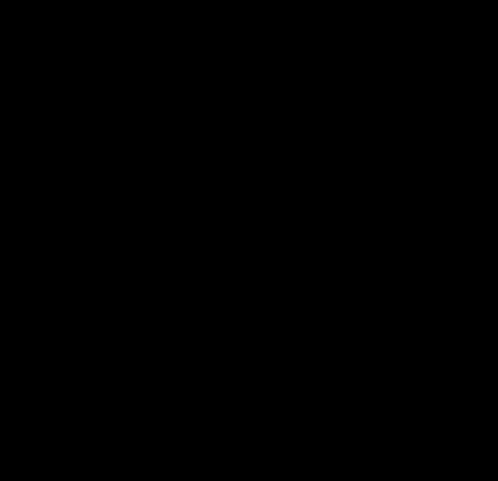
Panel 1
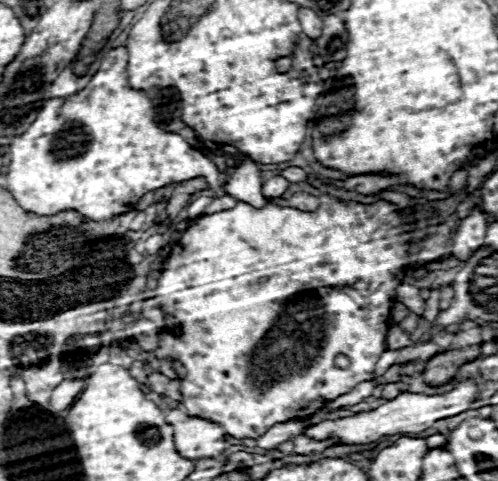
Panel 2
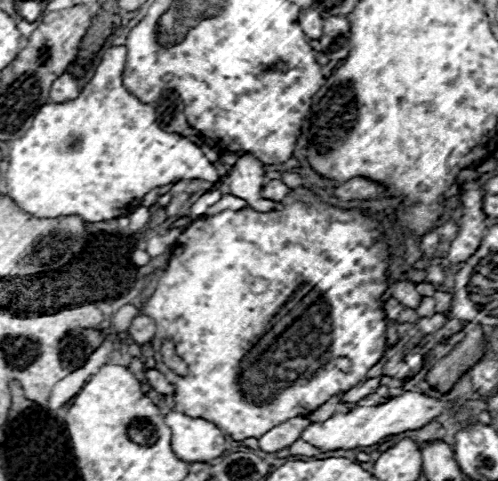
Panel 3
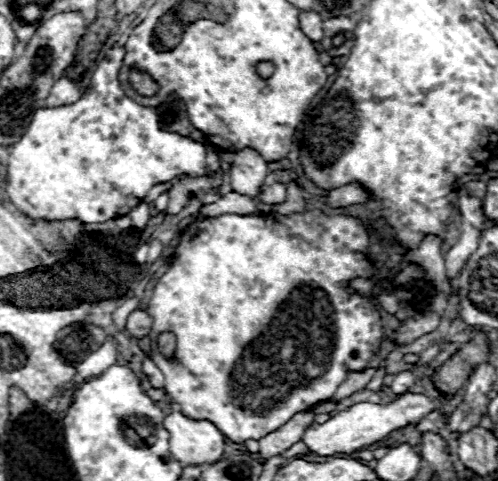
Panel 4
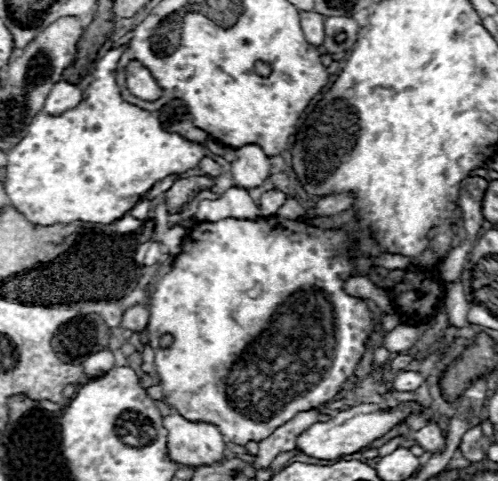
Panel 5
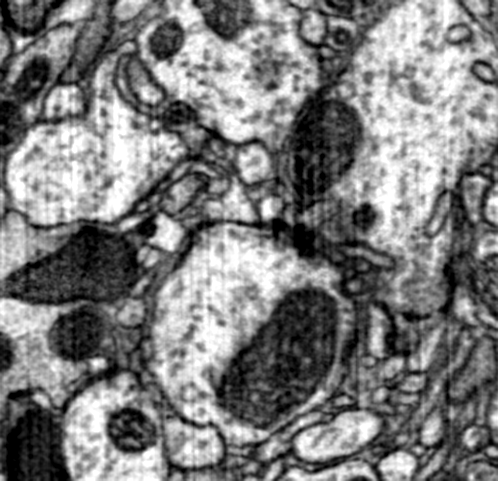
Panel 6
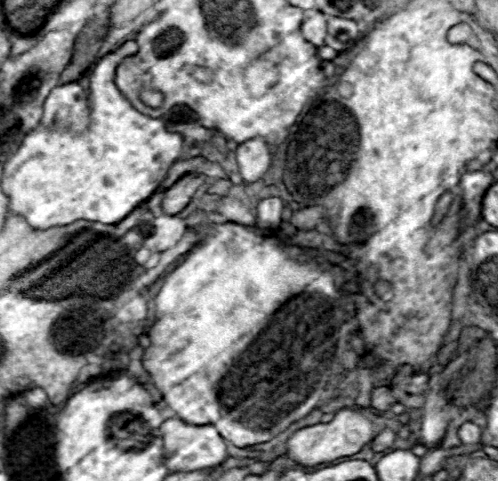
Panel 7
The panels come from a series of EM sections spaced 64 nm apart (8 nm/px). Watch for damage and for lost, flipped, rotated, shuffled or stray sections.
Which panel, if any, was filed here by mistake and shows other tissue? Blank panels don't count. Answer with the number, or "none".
none

